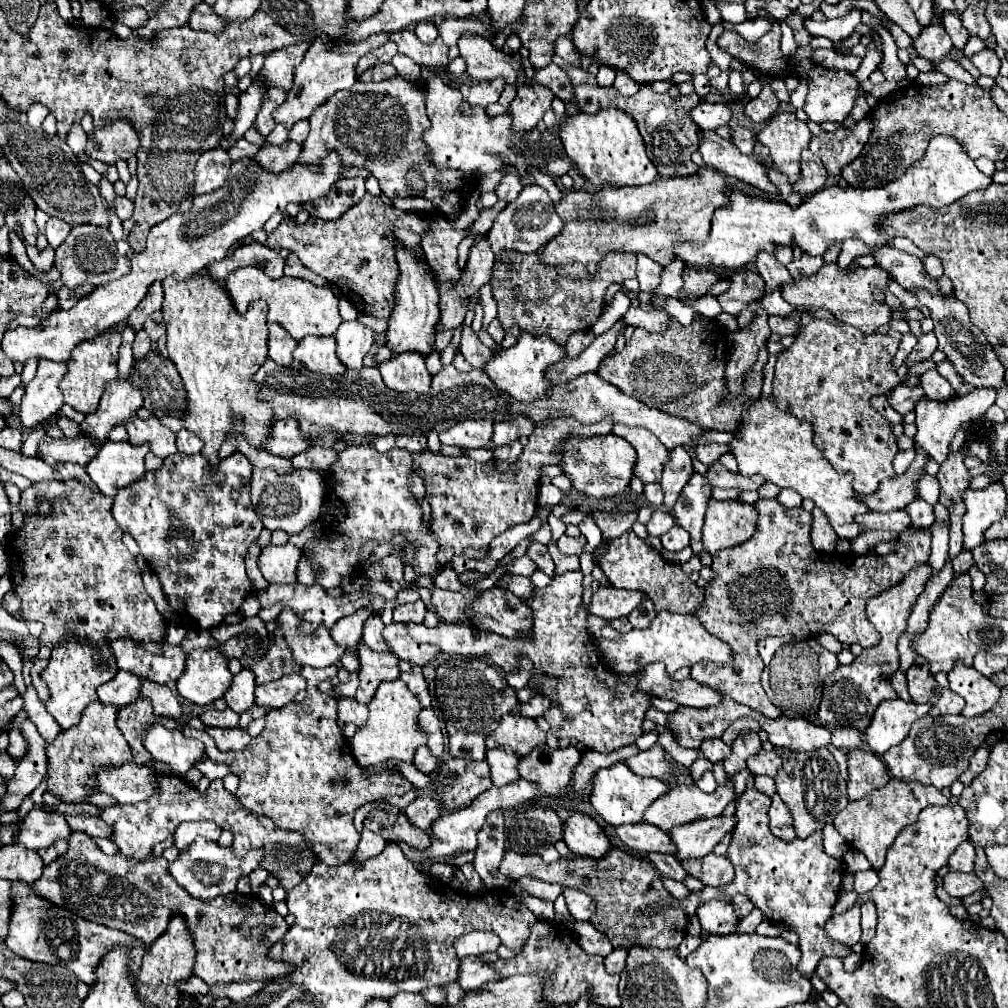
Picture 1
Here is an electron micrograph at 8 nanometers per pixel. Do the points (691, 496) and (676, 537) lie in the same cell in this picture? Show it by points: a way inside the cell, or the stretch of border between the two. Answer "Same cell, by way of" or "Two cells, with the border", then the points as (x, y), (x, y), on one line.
Two cells, with the border (676, 525), (679, 525), (681, 528), (684, 528), (689, 533), (690, 547)

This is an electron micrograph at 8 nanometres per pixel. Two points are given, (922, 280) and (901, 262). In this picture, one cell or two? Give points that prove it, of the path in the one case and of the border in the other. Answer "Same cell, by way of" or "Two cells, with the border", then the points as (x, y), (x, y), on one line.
Same cell, by way of (912, 268)

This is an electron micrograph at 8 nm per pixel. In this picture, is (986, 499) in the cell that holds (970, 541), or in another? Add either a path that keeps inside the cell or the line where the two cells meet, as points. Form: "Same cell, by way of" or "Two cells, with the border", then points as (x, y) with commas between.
Same cell, by way of (985, 519)

